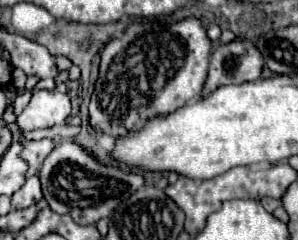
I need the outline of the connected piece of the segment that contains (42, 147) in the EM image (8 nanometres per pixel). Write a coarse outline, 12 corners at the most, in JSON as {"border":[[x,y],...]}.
{"border":[[50,139],[26,141],[20,157],[28,163],[26,177],[38,173],[42,161],[52,151]]}

